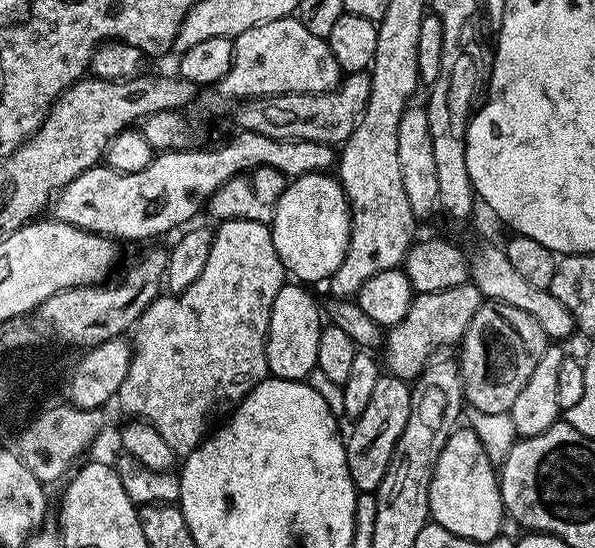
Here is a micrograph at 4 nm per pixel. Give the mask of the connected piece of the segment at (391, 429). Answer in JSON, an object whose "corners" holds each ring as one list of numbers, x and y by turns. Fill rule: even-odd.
{"corners":[[389,373,379,374,368,406,358,419,353,420,351,427,354,428,351,429,350,436,345,436,344,442,348,473,359,493,377,492,380,481,384,481,384,473,388,473,388,461,392,461,392,453,396,449,396,441,400,441,404,425,408,425,411,390,411,384,407,380]]}

